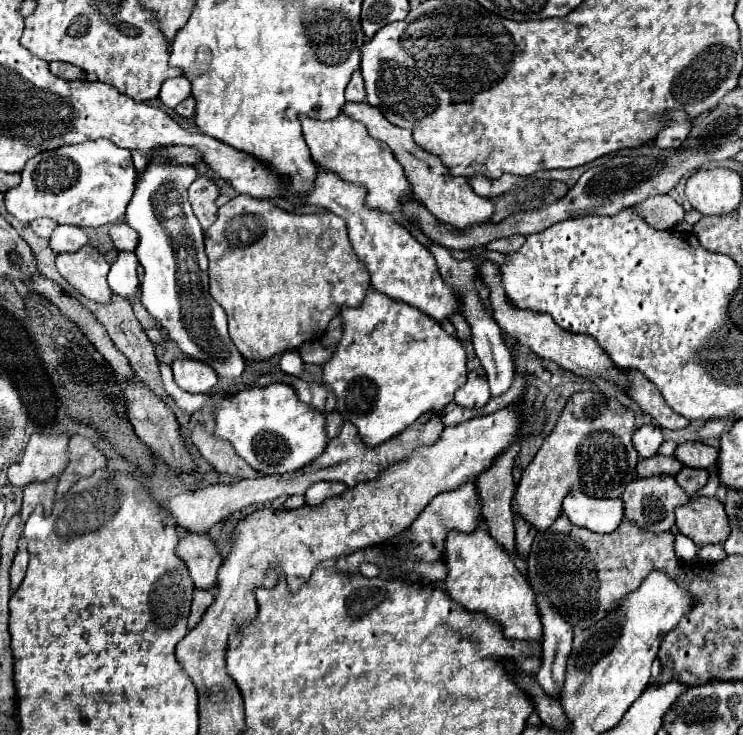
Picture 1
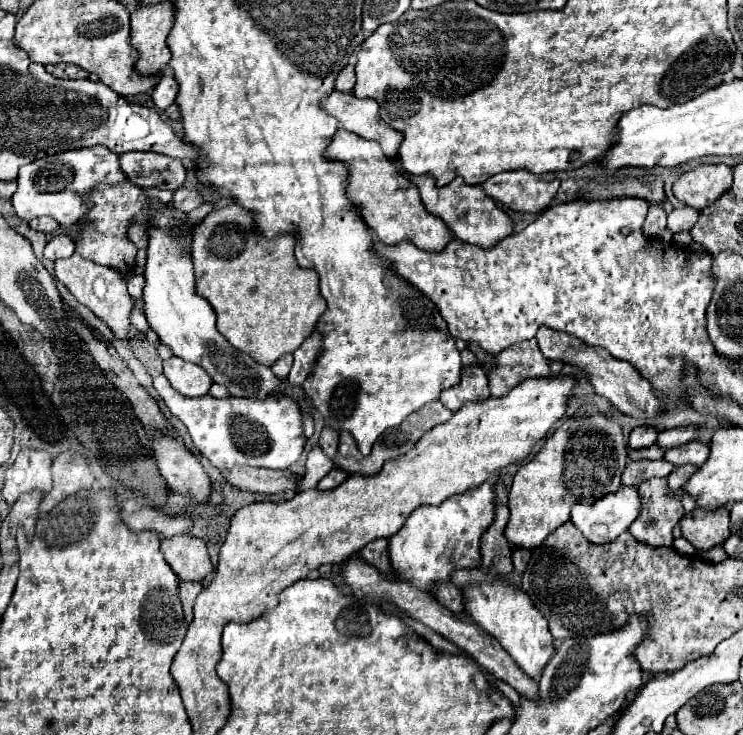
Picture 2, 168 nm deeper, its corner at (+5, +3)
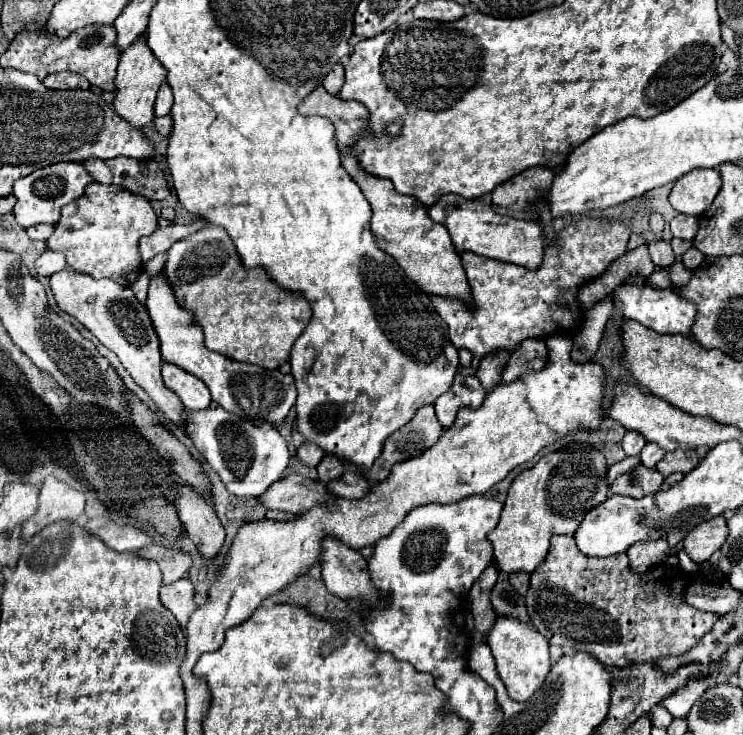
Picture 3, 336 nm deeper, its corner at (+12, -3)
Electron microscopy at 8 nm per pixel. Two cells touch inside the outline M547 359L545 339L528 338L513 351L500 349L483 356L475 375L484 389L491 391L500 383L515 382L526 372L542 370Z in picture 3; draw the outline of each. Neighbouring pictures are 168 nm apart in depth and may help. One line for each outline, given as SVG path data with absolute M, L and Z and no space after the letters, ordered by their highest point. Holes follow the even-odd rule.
M528 338L511 351L511 357L501 374L501 383L515 382L529 371L539 371L544 368L548 359L548 349L545 339Z
M504 349L483 356L475 375L486 391L491 391L501 383L501 374L510 357L511 351Z

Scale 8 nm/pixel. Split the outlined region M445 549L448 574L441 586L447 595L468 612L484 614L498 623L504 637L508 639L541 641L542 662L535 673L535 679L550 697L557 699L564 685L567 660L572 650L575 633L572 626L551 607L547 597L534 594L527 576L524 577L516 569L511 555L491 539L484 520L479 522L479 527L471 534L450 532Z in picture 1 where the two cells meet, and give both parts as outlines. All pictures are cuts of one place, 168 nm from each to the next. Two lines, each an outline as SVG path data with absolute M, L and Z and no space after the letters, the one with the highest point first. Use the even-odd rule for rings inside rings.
M484 520L471 534L452 531L445 542L448 567L446 580L441 586L453 601L466 608L468 612L484 614L500 625L504 637L511 640L543 641L543 625L536 603L534 590L516 569L511 555L498 545L488 534Z
M537 596L536 603L543 625L543 641L542 662L535 673L535 679L550 697L557 699L564 685L575 631L560 613L551 607L547 597Z

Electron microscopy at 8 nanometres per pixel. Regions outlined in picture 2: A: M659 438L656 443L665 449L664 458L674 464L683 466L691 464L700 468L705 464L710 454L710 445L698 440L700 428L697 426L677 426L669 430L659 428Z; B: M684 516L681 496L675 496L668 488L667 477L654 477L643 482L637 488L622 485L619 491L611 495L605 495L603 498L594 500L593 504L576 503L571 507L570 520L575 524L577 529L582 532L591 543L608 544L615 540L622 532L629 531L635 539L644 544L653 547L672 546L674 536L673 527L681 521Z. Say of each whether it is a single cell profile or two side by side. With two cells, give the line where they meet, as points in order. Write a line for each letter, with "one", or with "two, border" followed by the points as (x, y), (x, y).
A: two, border (697, 439), (695, 438), (674, 447), (669, 447), (666, 450)
B: two, border (637, 488), (640, 499), (639, 513), (630, 523), (627, 528), (628, 530)

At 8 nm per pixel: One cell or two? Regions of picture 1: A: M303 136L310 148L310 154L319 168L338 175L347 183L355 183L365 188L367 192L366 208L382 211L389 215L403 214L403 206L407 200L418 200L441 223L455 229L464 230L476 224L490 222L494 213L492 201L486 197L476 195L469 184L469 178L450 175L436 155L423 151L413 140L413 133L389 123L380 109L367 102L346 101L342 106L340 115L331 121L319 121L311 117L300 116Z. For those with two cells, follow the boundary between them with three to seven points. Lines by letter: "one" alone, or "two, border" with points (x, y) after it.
A: two, border (340, 112), (357, 120), (372, 137), (381, 140), (392, 151), (410, 183), (415, 199)

